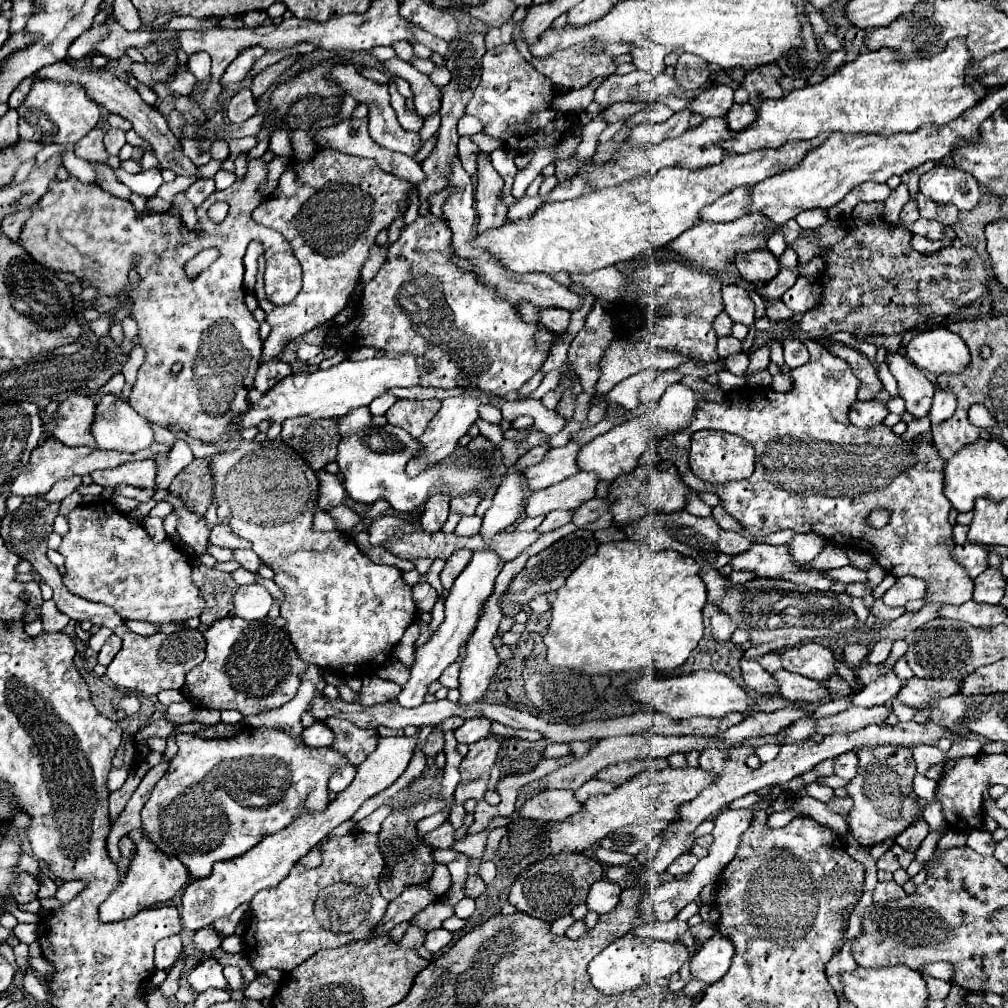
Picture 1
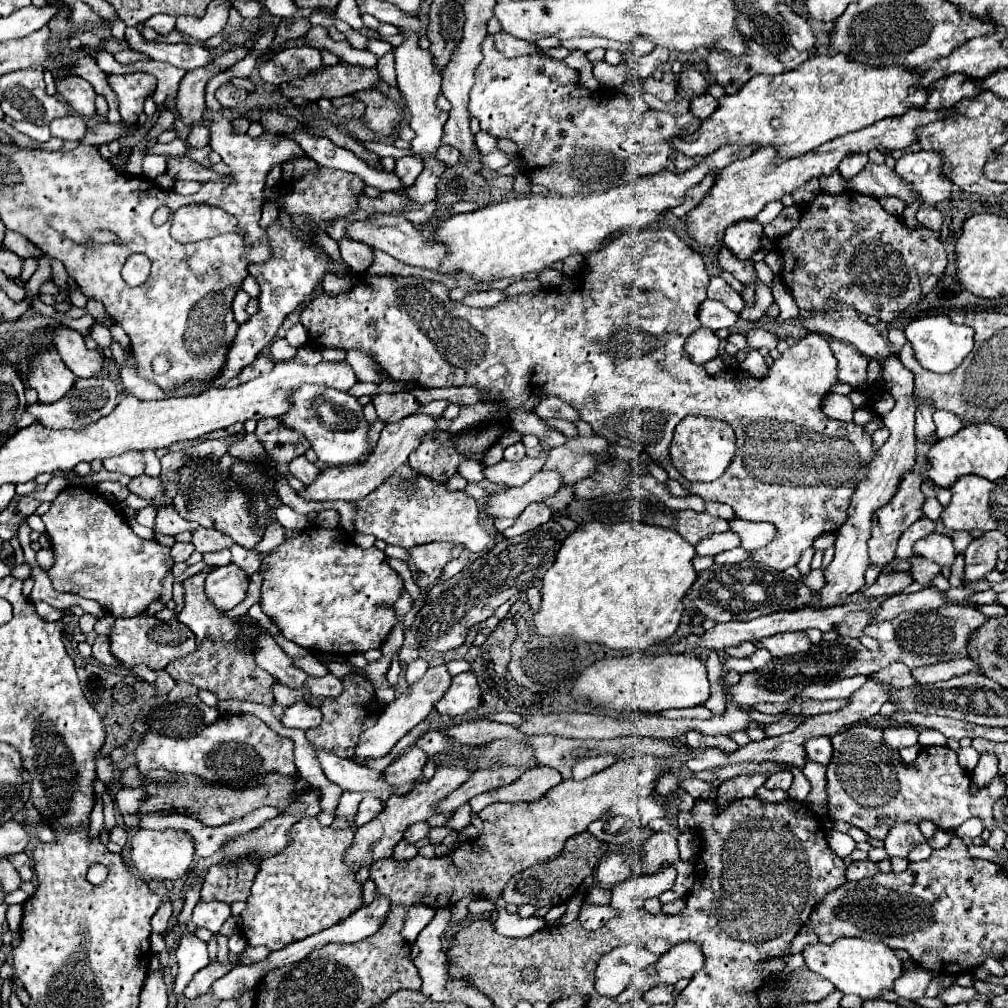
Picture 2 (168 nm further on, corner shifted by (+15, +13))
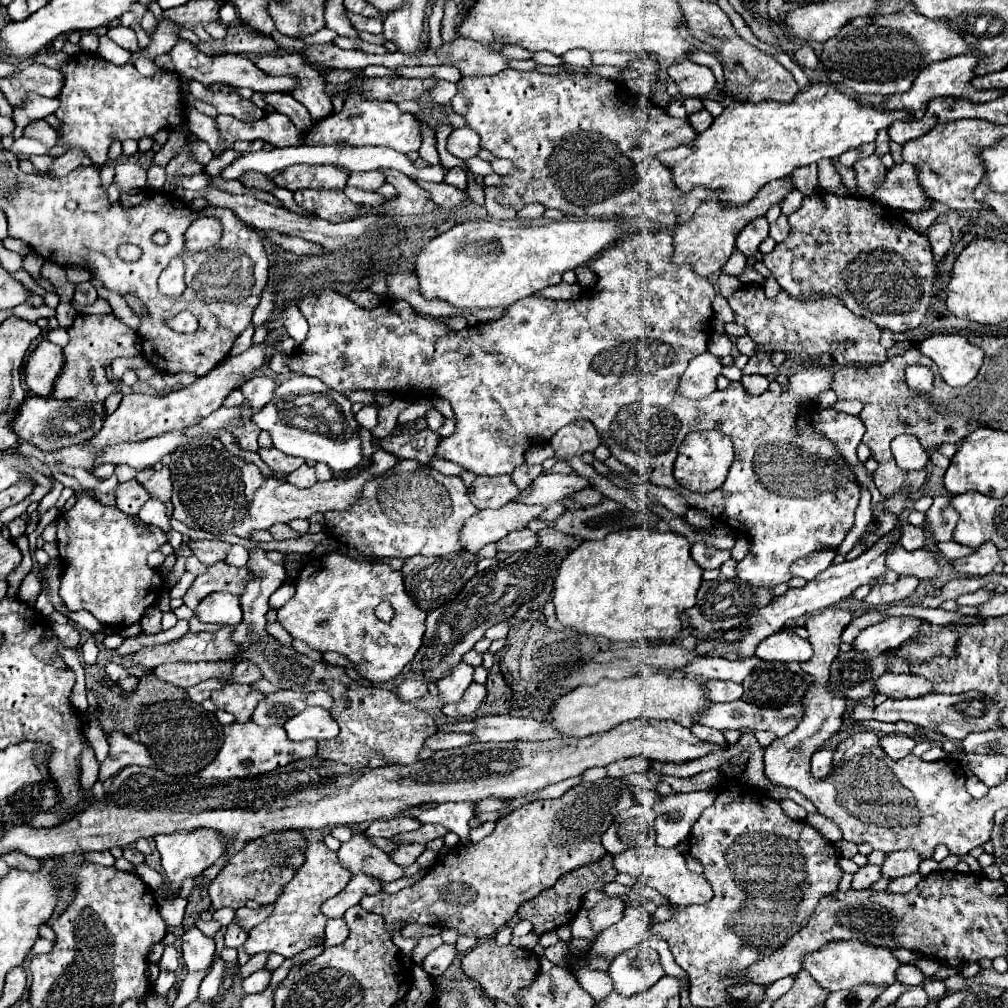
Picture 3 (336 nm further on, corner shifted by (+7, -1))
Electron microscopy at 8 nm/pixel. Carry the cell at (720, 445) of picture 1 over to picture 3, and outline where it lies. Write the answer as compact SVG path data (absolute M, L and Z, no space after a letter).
M717 430L691 432L679 446L679 454L675 460L675 478L681 486L685 486L691 492L711 492L723 484L731 462L733 462L733 444L725 434Z

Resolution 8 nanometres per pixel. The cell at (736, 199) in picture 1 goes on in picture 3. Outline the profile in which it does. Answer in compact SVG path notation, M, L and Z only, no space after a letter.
M503 70L495 76L471 76L471 78L461 78L457 82L459 86L459 92L455 94L455 98L451 100L451 108L453 112L461 114L465 120L467 120L467 126L471 126L479 136L481 136L481 146L487 148L493 156L497 158L509 158L513 164L515 164L515 172L503 176L503 182L501 182L501 190L503 190L503 198L501 198L501 204L505 208L515 208L515 210L521 210L523 206L527 204L533 204L533 202L539 202L547 208L557 208L561 210L563 214L567 216L579 216L579 218L605 218L605 216L623 216L625 212L631 210L631 204L633 206L639 206L641 214L645 218L651 218L655 222L663 222L663 224L683 224L687 220L693 218L693 212L697 210L697 206L701 202L707 200L709 192L705 188L693 188L689 194L681 194L675 184L671 182L671 172L669 168L665 168L661 162L657 162L655 154L661 152L661 150L667 150L667 148L677 148L681 144L691 144L693 138L695 138L695 132L691 128L691 124L687 122L687 118L673 118L669 116L663 108L649 108L649 104L637 104L637 106L631 106L629 102L623 102L615 96L615 82L607 80L607 78L601 78L601 76L595 76L595 74L539 74L539 72L519 72L519 70Z

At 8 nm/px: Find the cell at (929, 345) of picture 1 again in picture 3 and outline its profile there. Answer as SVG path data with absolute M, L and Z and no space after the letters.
M957 334L929 336L919 350L937 364L941 378L949 386L969 384L983 364L983 350Z

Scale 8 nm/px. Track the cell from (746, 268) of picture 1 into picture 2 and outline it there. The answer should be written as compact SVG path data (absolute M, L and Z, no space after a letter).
M755 220L737 222L729 226L723 236L723 246L739 260L747 260L757 250L761 250L761 242L763 242L763 226Z

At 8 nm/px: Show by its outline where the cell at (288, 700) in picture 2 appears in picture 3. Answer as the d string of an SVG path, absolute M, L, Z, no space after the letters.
M277 690L267 694L255 708L251 720L257 726L273 726L273 724L285 724L289 718L297 716L305 710L305 706L321 706L329 710L333 704L333 698L327 692L311 692L301 694L293 690Z

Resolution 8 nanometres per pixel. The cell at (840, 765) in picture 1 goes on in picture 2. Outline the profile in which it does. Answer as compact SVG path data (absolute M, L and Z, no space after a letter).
M819 736L819 738L805 742L805 750L807 750L807 758L813 762L819 762L823 766L827 766L827 762L831 762L833 748L831 748L831 740L827 736Z

